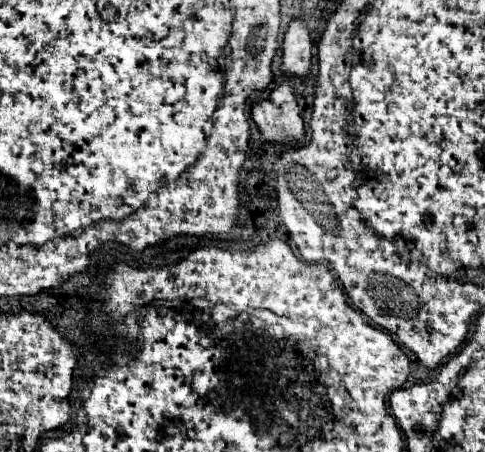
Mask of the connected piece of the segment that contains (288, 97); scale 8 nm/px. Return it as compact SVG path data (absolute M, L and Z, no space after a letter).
M284 72L278 86L270 90L268 98L254 102L252 120L258 124L262 138L268 142L284 142L288 138L302 138L304 122L296 102L290 76Z

